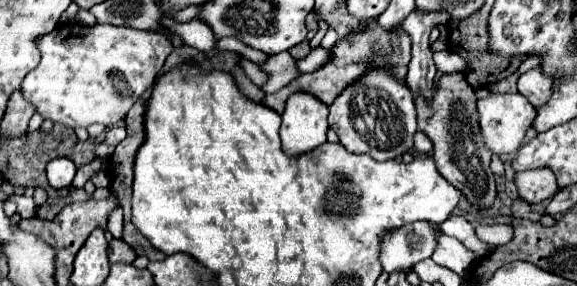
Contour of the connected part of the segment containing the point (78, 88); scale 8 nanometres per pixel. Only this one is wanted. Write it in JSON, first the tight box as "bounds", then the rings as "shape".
{"bounds":[23,24,173,128],"shape":[[[95,24],[91,28],[83,26],[83,36],[81,36],[81,26],[69,26],[69,30],[63,32],[63,26],[47,34],[45,38],[39,38],[39,50],[41,50],[41,62],[35,70],[29,72],[29,76],[23,80],[23,94],[29,98],[29,102],[35,104],[37,112],[51,120],[51,122],[61,122],[63,126],[69,128],[87,128],[91,124],[117,124],[119,120],[125,118],[129,108],[139,100],[139,96],[153,84],[157,72],[163,68],[167,56],[171,54],[173,46],[171,40],[163,34],[149,34],[141,30],[129,30],[121,26],[111,26],[111,24]]]}

